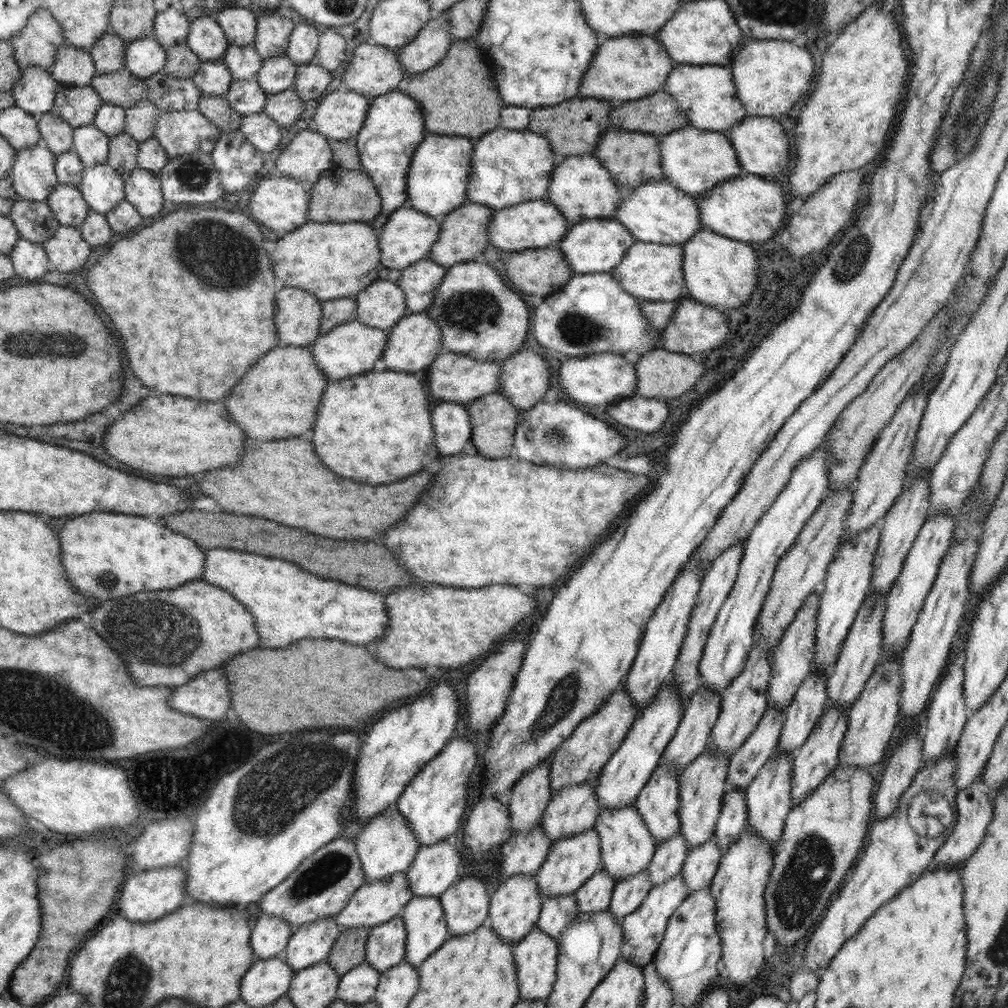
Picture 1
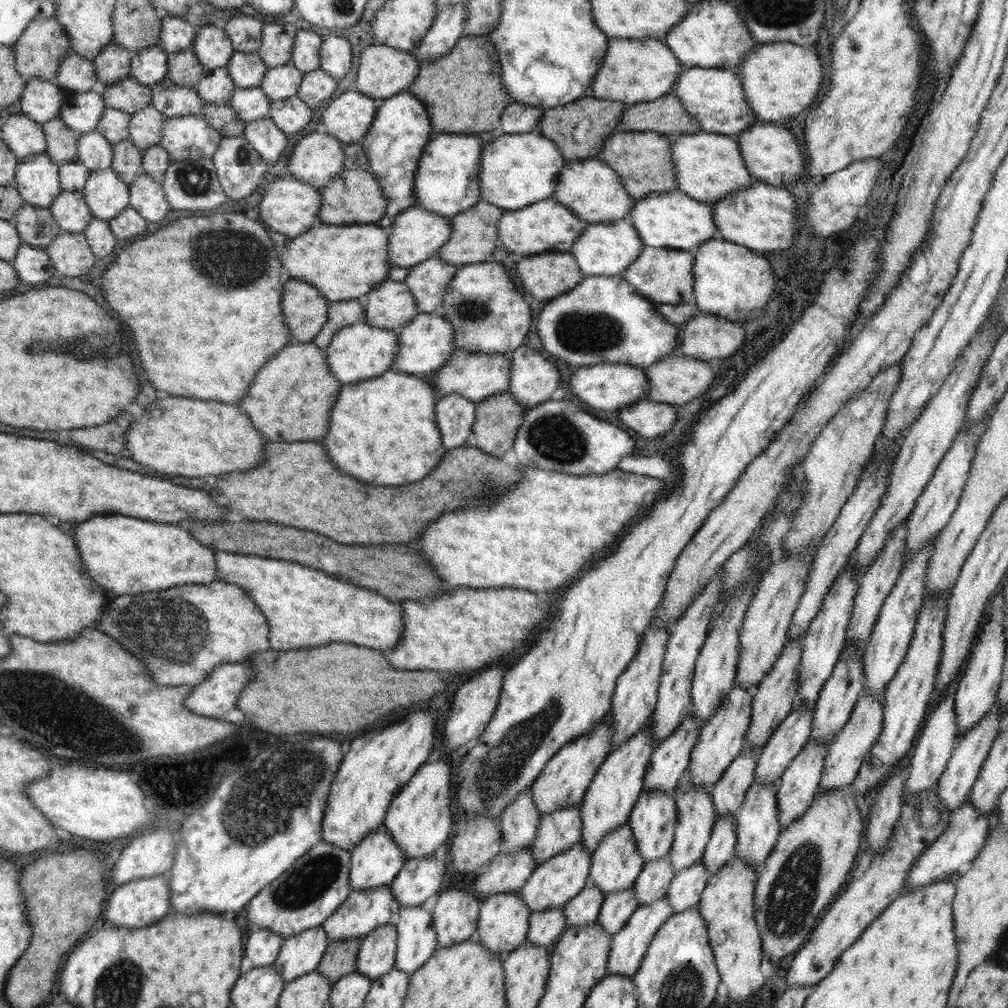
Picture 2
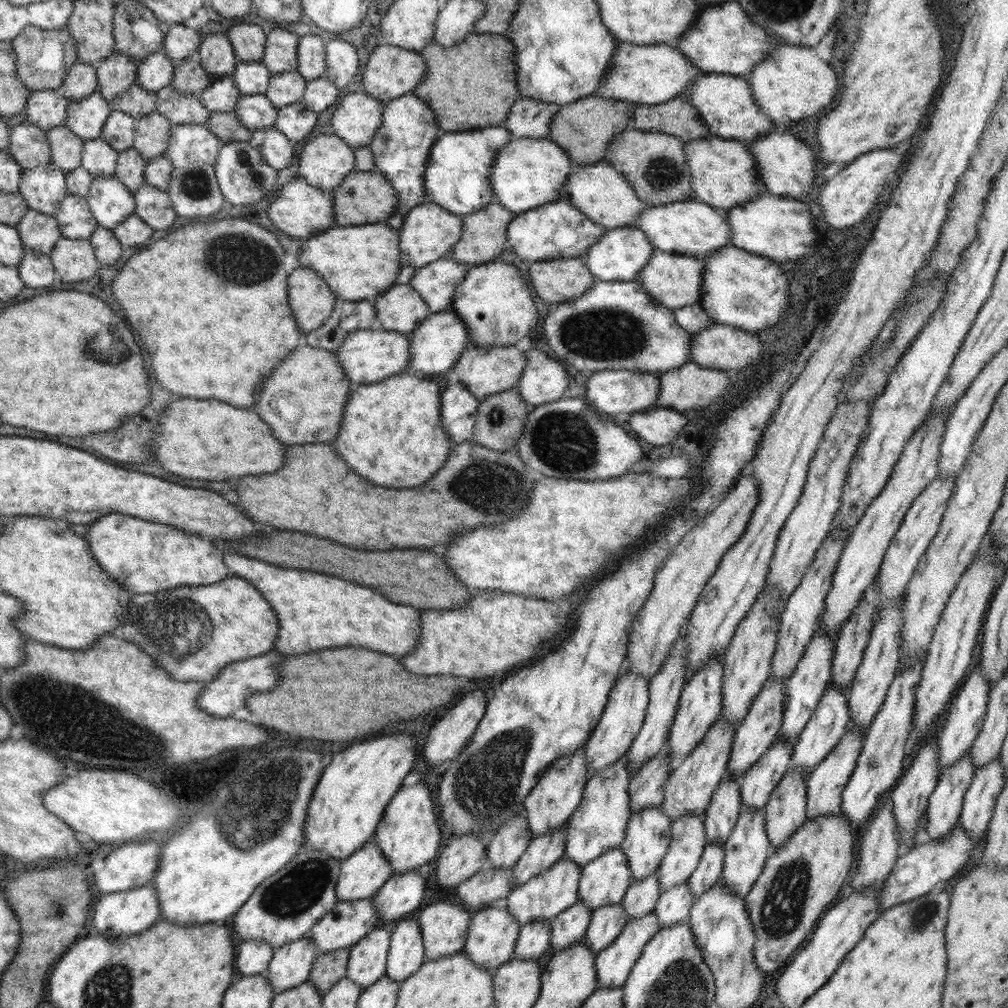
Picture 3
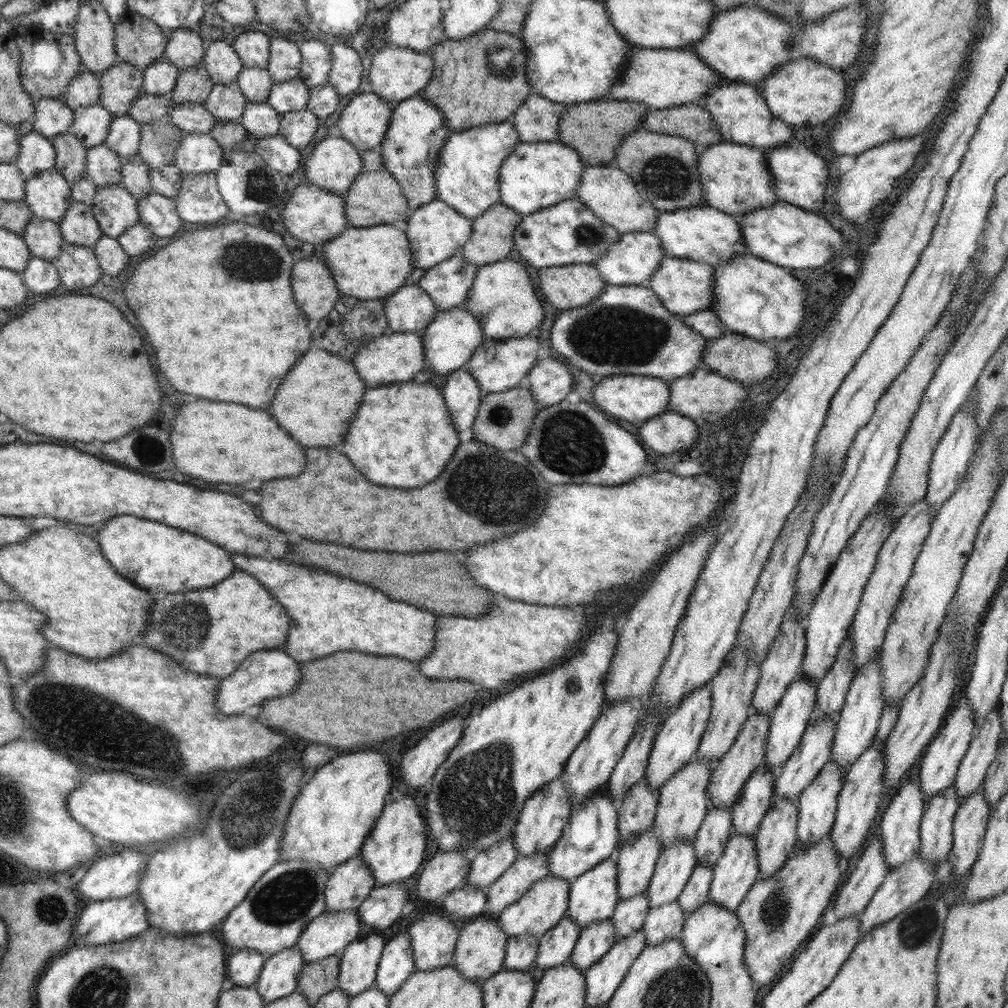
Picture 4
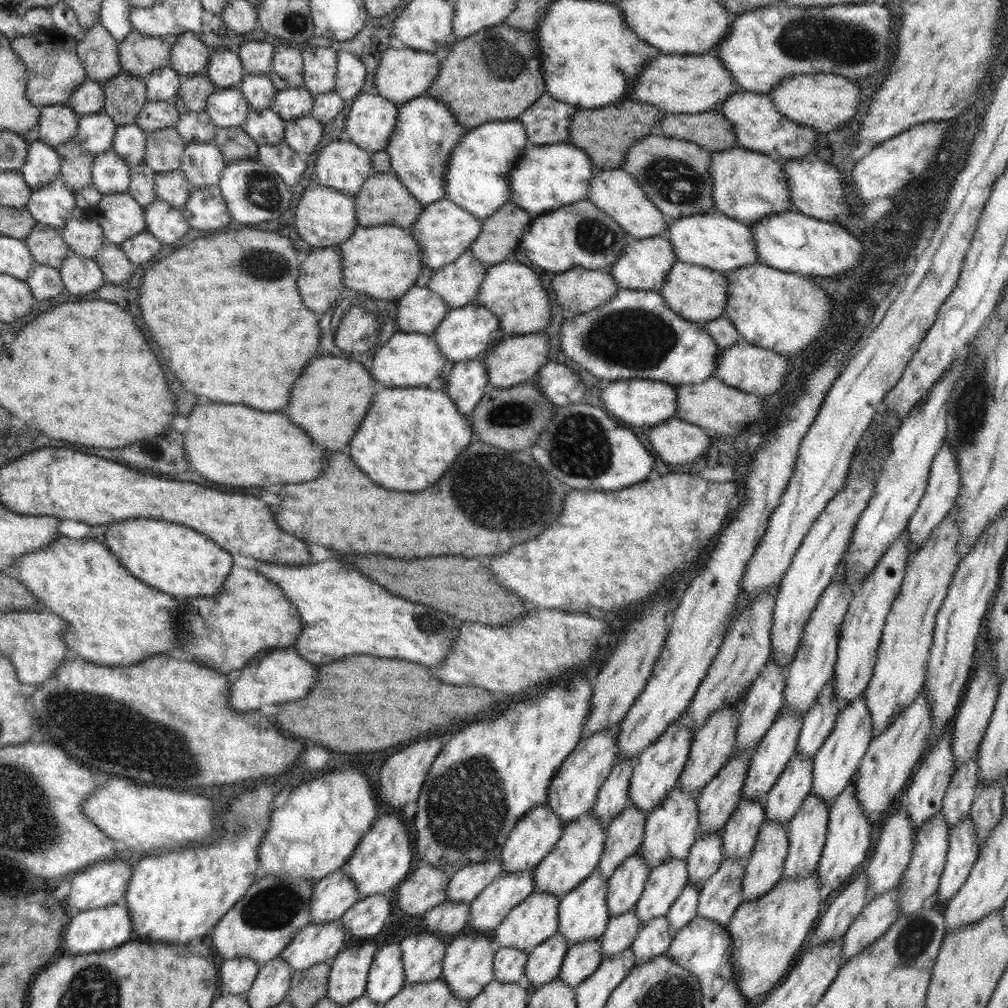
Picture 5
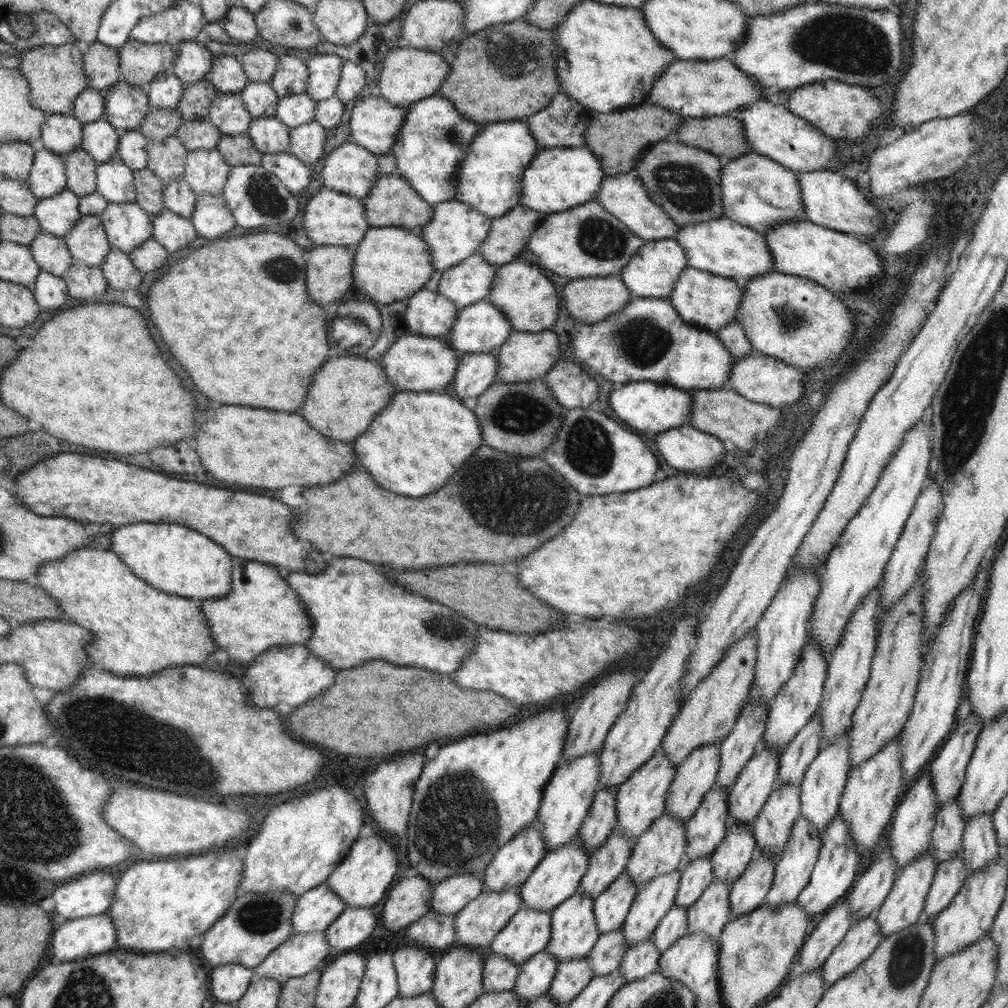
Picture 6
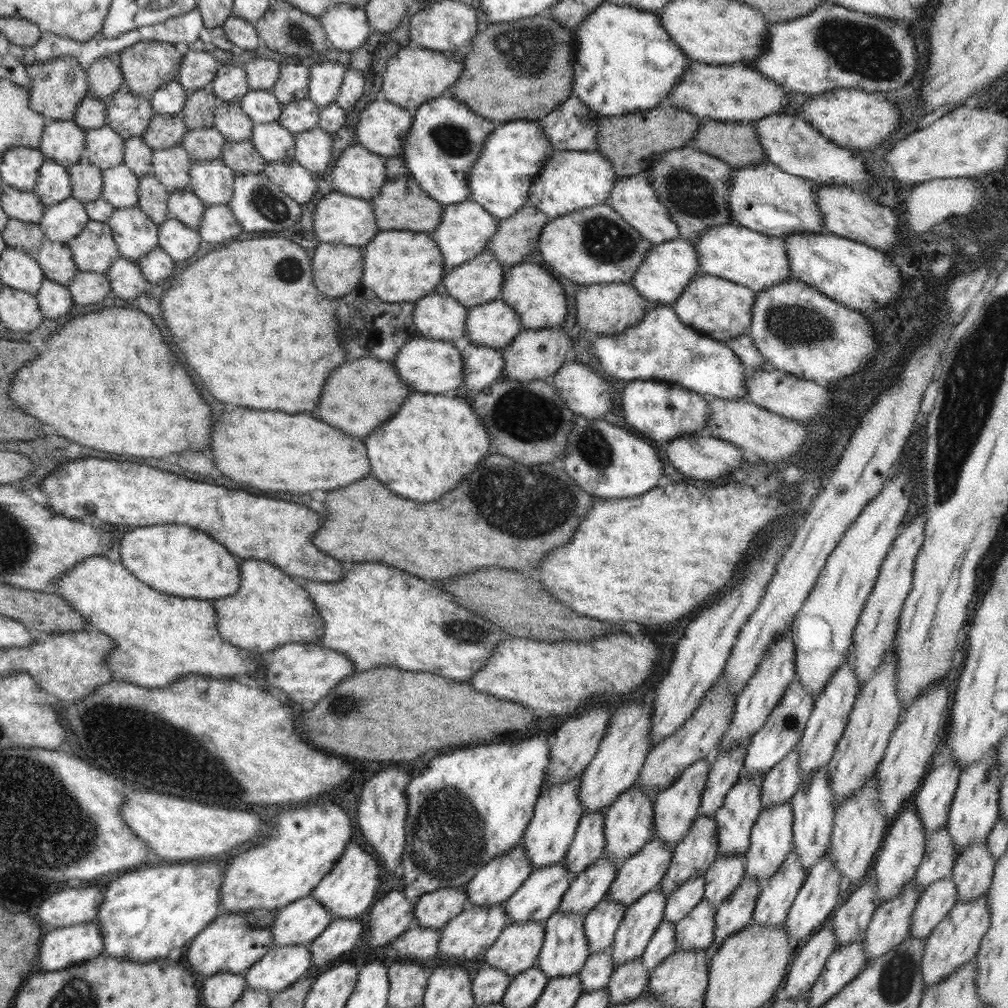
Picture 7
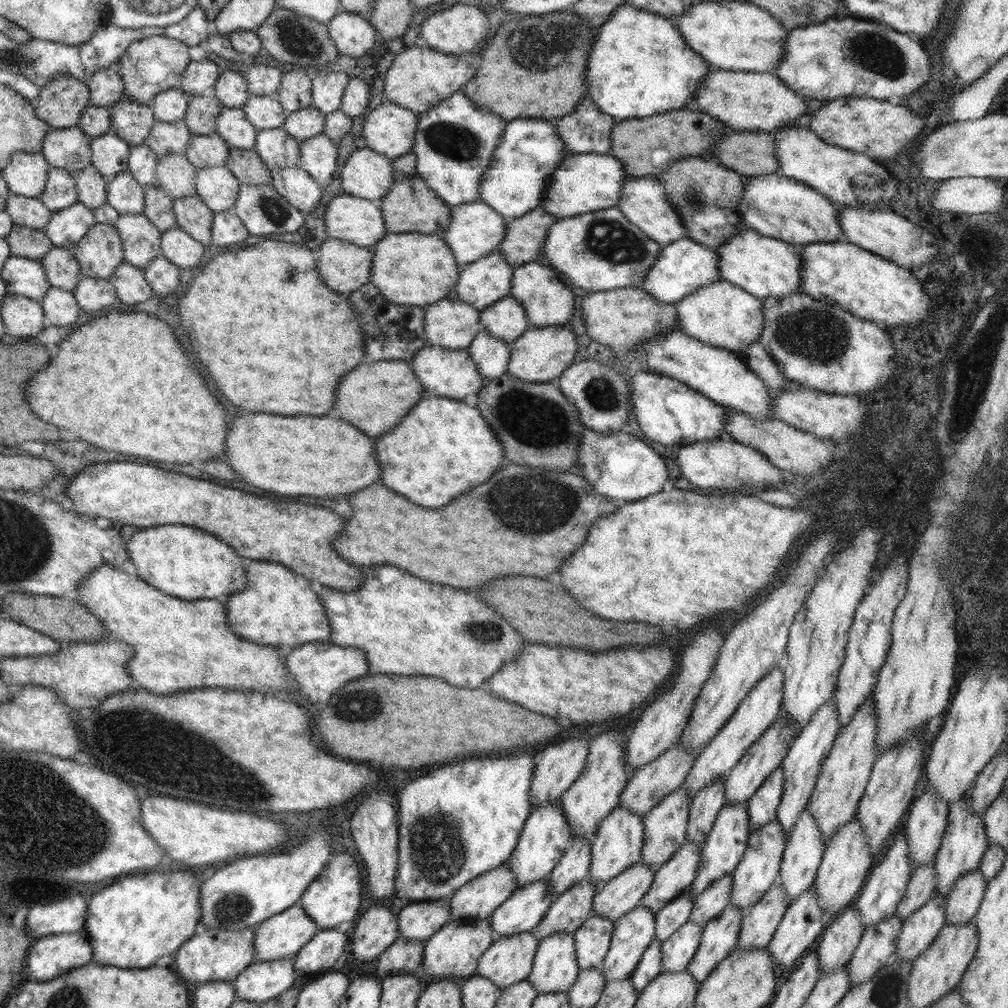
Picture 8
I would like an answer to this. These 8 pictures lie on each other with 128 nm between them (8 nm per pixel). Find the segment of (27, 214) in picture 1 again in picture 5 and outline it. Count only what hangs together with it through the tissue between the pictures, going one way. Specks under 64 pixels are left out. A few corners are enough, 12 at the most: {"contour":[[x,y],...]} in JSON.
{"contour":[[37,222],[25,240],[36,263],[59,269],[70,252]]}

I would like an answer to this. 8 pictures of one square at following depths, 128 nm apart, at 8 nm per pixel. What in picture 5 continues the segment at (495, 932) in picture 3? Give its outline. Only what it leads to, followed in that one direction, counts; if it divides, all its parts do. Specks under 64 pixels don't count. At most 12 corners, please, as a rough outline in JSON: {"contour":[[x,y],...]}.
{"contour":[[492,934],[448,940],[440,977],[471,1000],[493,980]]}

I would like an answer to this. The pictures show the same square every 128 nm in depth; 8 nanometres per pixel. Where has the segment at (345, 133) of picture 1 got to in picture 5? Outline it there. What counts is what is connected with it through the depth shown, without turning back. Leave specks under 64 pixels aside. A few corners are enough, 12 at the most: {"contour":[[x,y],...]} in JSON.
{"contour":[[359,94],[345,119],[350,140],[384,151],[398,106]]}

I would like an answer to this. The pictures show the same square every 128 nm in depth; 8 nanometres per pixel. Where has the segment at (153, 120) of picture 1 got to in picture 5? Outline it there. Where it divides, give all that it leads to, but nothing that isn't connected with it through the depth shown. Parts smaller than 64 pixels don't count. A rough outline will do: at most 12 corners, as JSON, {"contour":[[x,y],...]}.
{"contour":[[175,127],[148,132],[143,164],[181,165],[186,142]]}

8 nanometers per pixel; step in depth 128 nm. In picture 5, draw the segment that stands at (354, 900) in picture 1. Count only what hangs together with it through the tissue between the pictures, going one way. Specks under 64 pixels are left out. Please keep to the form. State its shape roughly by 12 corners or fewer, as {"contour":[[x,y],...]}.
{"contour":[[342,918],[306,925],[279,957],[292,971],[344,948]]}

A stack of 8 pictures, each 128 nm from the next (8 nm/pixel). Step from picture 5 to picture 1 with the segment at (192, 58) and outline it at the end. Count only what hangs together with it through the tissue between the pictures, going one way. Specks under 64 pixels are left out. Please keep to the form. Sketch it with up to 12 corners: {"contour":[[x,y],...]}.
{"contour":[[177,6],[154,17],[152,36],[163,47],[186,45],[191,22]]}

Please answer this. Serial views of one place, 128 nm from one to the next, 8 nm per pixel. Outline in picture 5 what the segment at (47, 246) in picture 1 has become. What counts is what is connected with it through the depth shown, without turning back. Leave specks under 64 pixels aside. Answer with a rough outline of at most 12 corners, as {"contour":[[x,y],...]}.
{"contour":[[72,250],[59,273],[70,294],[84,296],[106,283],[94,259]]}

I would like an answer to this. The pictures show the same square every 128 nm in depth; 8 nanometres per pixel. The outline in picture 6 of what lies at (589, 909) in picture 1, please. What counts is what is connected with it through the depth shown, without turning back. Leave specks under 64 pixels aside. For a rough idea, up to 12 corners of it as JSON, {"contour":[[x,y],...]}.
{"contour":[[547,950],[520,965],[513,988],[524,1004],[547,994],[558,965]]}

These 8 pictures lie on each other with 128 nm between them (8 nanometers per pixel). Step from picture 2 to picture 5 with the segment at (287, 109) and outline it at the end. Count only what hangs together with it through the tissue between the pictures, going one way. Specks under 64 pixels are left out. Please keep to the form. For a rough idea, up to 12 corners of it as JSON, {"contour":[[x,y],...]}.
{"contour":[[312,116],[284,121],[283,141],[294,152],[312,154],[322,128]]}

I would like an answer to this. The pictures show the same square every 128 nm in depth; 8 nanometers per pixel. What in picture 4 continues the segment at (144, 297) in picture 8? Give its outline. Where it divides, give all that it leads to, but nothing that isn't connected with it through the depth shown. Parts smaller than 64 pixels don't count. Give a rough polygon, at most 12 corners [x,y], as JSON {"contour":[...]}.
{"contour":[[103,234],[92,249],[104,274],[118,276],[129,256]]}

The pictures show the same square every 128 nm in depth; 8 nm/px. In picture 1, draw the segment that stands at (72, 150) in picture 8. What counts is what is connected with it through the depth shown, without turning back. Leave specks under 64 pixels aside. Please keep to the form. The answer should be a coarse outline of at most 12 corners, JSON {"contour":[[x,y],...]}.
{"contour":[[25,68],[13,105],[33,116],[51,112],[64,87],[46,68]]}

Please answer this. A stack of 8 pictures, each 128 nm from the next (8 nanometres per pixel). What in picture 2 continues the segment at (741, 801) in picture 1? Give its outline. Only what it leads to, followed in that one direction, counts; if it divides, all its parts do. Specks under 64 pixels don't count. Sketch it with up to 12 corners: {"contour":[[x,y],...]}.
{"contour":[[735,816],[717,818],[701,859],[710,875],[735,857]]}

